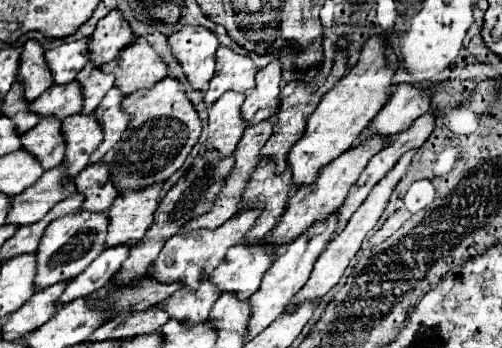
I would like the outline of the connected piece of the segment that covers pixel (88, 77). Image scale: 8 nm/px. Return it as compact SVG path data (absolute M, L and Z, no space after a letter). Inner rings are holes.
M89 62L89 64L77 74L75 80L77 80L77 82L81 84L81 88L83 88L83 98L85 98L85 102L83 102L83 114L85 114L85 112L91 114L91 112L99 106L99 102L103 100L103 96L107 94L107 90L113 86L115 76L103 72L101 68L97 68L95 64Z

